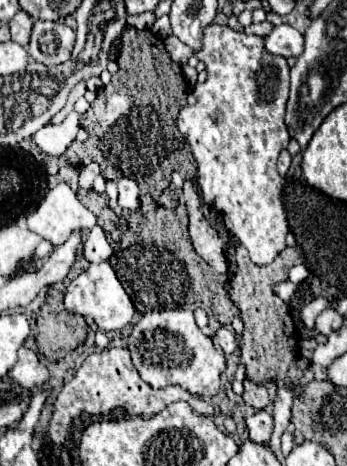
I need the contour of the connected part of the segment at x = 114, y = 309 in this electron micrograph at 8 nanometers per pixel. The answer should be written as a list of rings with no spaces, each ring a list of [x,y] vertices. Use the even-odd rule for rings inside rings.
[[[96,263],[90,265],[86,271],[82,271],[78,277],[74,277],[66,289],[64,295],[64,307],[70,313],[78,313],[82,317],[92,317],[98,329],[102,331],[120,331],[126,325],[130,325],[134,315],[134,305],[128,293],[124,291],[122,283],[118,281],[114,269],[110,263]]]

